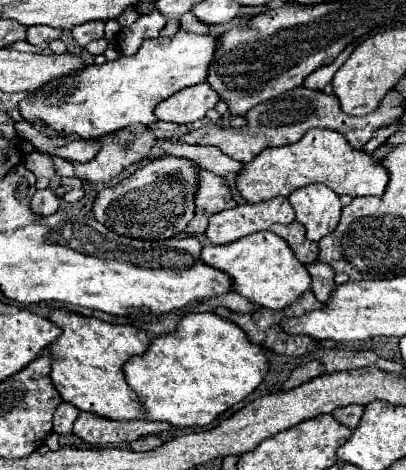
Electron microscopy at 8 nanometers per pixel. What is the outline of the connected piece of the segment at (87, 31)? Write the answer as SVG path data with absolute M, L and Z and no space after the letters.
M89 21L71 29L71 35L79 47L85 47L89 41L99 39L103 35L103 21Z

